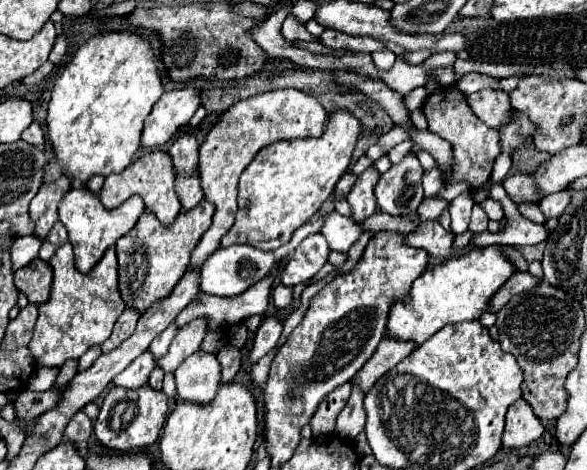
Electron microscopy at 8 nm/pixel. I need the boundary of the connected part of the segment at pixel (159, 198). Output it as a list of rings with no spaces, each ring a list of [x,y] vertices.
[[[162,150],[144,152],[138,160],[134,160],[130,164],[130,168],[126,168],[126,172],[108,176],[104,180],[100,200],[106,208],[116,208],[122,204],[122,200],[126,200],[132,194],[140,194],[144,198],[146,210],[154,212],[162,224],[174,222],[182,204],[178,204],[178,194],[174,192],[174,164],[170,164],[170,156],[166,152],[162,152]]]

